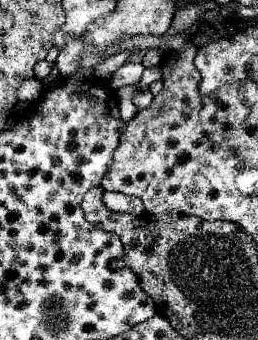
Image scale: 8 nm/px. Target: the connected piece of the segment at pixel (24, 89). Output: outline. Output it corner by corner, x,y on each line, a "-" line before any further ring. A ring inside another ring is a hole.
31,78
31,80
25,80
21,84
21,88
17,90
17,102
23,102
23,100
37,100
41,94
41,82

